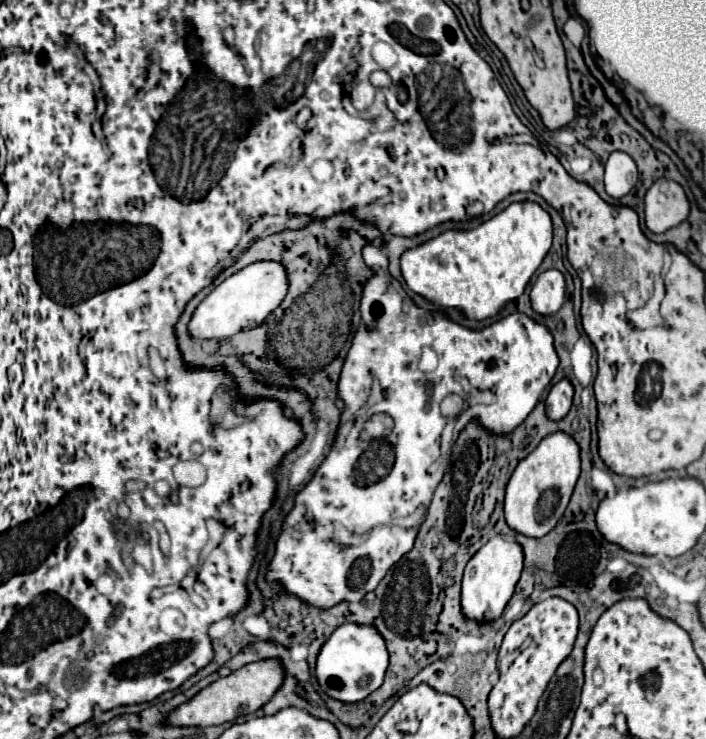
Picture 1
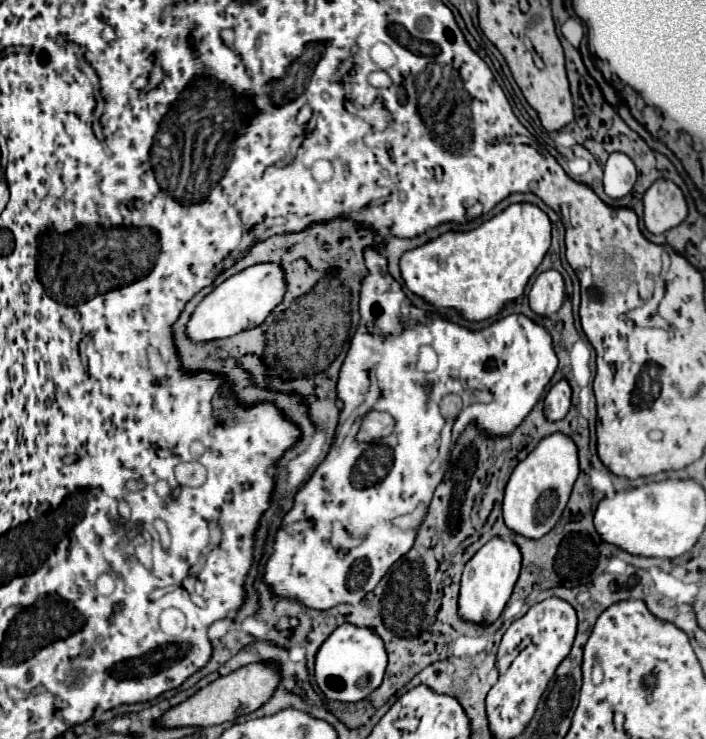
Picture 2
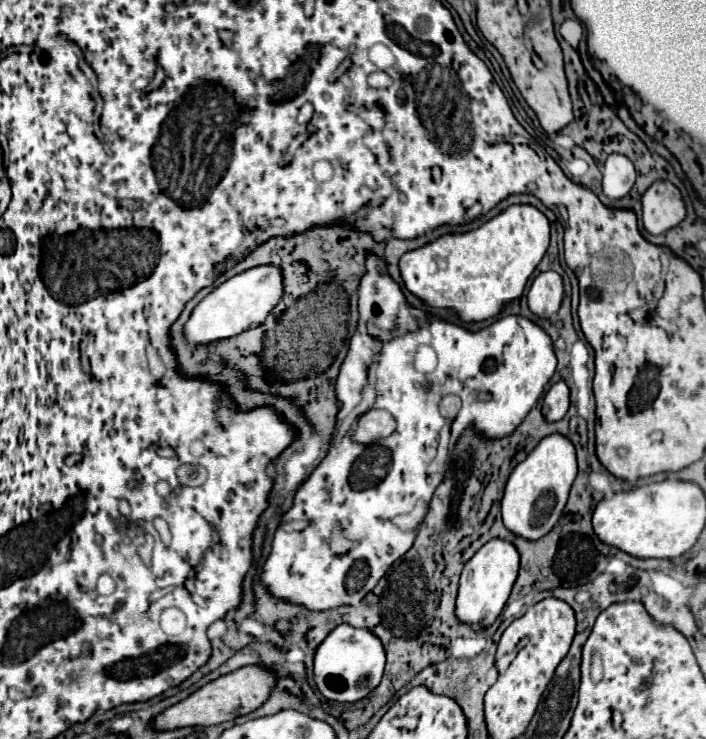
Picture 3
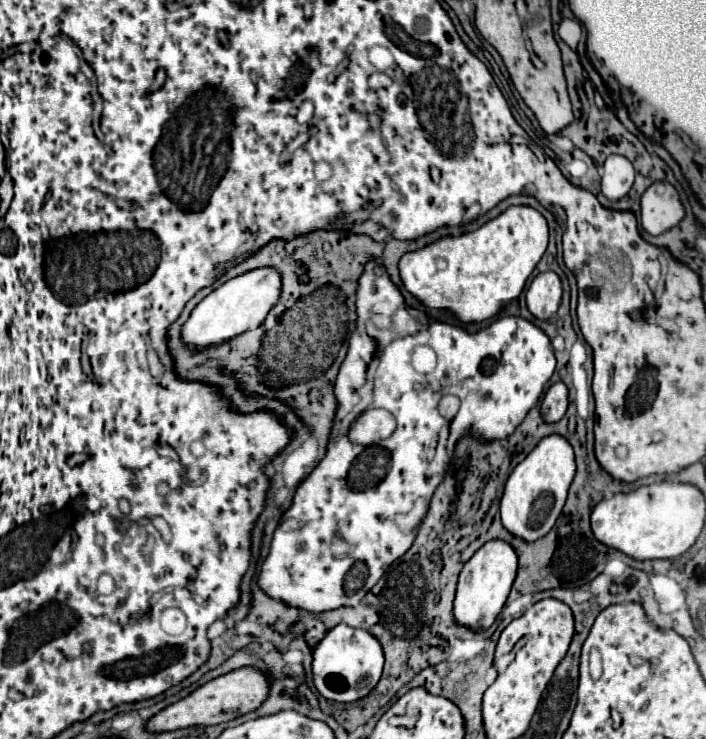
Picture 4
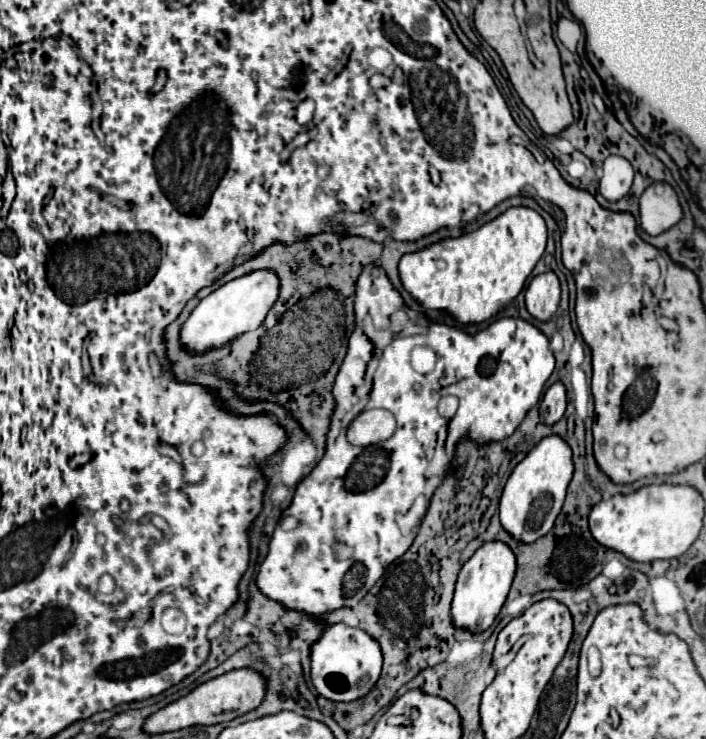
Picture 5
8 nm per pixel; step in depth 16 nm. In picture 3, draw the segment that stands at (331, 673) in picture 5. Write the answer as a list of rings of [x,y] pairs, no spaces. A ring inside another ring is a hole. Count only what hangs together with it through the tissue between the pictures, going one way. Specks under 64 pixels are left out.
[[[334,628],[318,646],[314,656],[314,682],[328,700],[358,702],[366,698],[382,680],[386,666],[384,644],[370,632],[352,632],[352,628]]]

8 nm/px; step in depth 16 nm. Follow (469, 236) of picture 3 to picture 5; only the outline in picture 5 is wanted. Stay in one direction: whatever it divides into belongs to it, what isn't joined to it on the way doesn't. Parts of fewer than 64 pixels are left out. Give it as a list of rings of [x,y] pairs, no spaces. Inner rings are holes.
[[[512,206],[482,228],[458,238],[444,238],[400,260],[404,288],[424,306],[448,310],[458,322],[484,322],[512,302],[542,258],[548,242],[544,218],[526,206]]]

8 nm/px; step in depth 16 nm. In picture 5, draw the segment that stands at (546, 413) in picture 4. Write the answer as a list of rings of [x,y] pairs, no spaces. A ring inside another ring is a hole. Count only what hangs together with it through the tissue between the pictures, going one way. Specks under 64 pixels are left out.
[[[562,382],[552,384],[540,404],[540,418],[544,424],[554,424],[558,422],[568,406],[568,398],[566,398],[566,386]]]

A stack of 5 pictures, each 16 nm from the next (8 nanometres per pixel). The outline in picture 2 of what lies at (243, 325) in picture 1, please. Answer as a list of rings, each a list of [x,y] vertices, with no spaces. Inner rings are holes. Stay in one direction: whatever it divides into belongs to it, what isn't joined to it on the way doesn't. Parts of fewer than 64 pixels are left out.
[[[262,262],[244,268],[242,272],[230,276],[220,286],[216,286],[194,310],[186,332],[190,340],[212,340],[228,338],[242,330],[260,326],[266,316],[284,300],[286,296],[286,274],[276,262]]]

